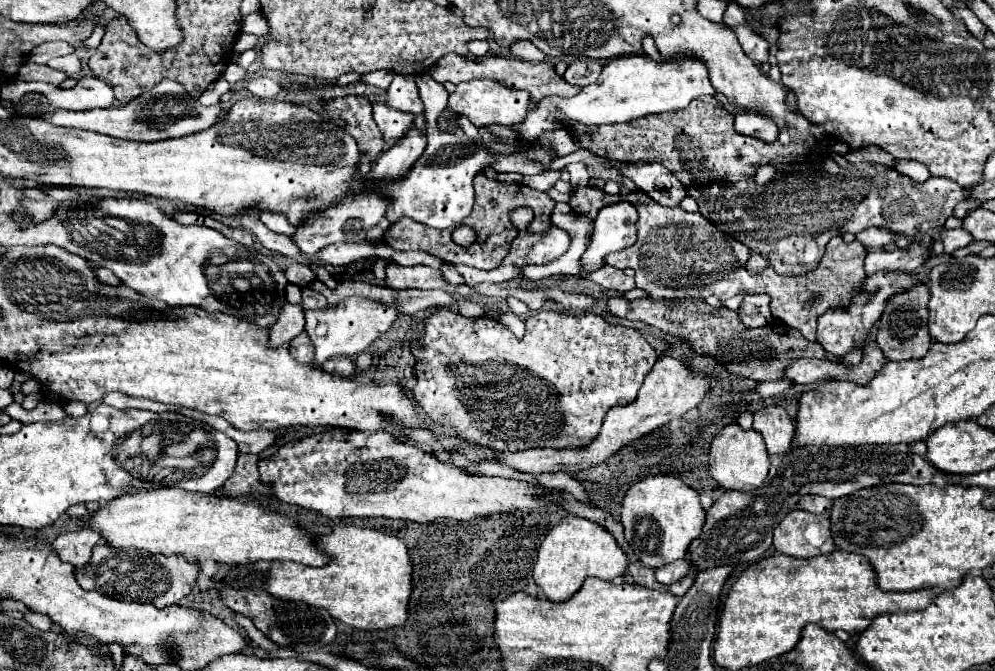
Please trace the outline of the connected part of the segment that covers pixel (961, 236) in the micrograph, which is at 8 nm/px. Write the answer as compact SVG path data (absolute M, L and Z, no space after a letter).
M943 229L941 231L941 241L945 245L945 253L953 255L957 249L967 247L975 239L973 239L973 235L967 229Z

